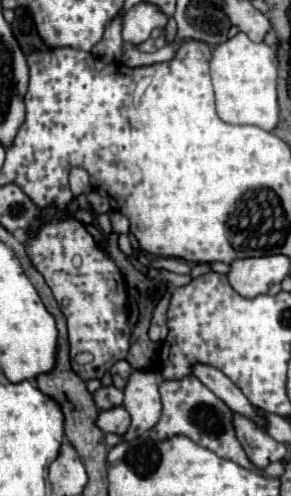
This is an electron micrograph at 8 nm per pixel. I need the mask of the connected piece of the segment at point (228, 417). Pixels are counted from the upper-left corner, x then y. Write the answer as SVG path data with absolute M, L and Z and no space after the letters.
M189 374L183 380L165 380L165 382L161 382L159 392L161 392L161 400L163 400L163 414L161 414L159 424L155 424L155 428L149 432L151 440L165 440L165 438L173 438L173 436L181 434L181 436L191 438L199 446L215 452L219 458L233 460L235 464L239 464L247 470L255 470L255 466L249 462L247 454L243 452L243 448L235 436L233 412L197 376Z

